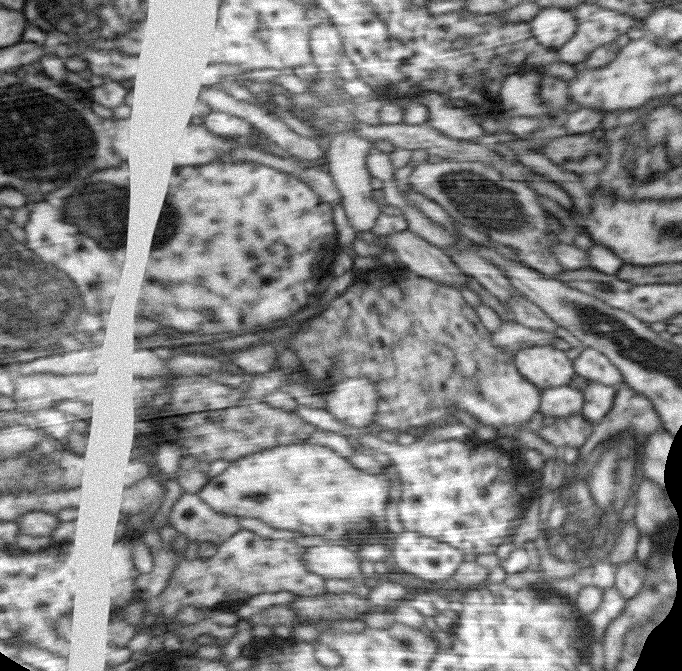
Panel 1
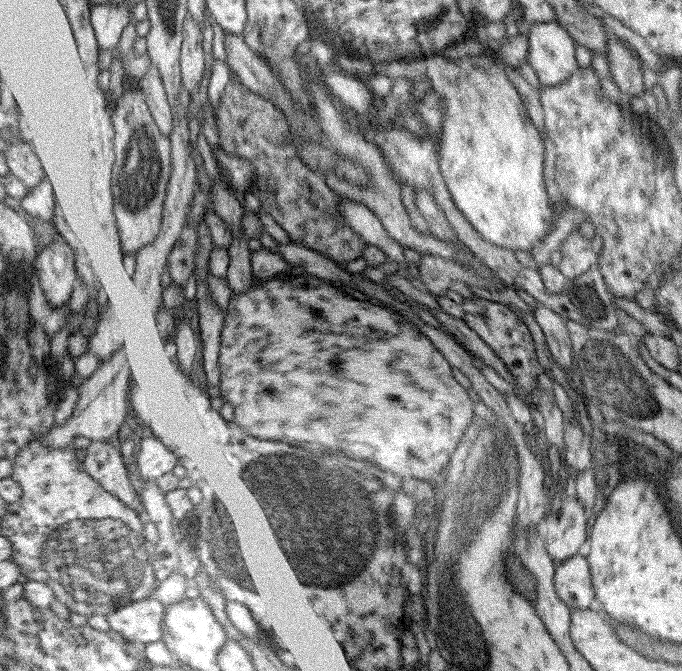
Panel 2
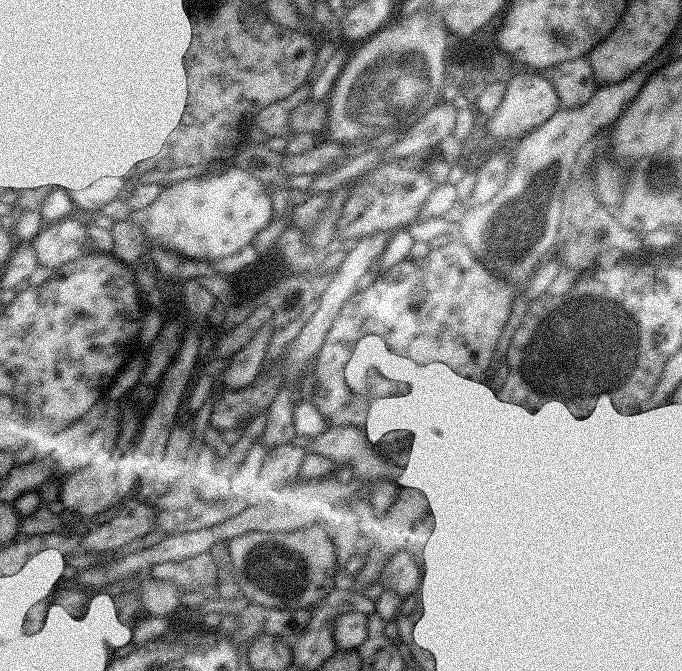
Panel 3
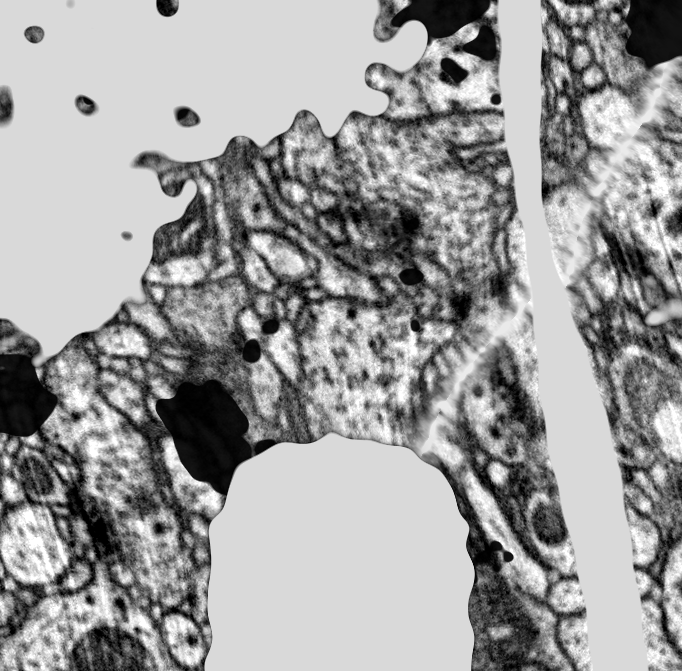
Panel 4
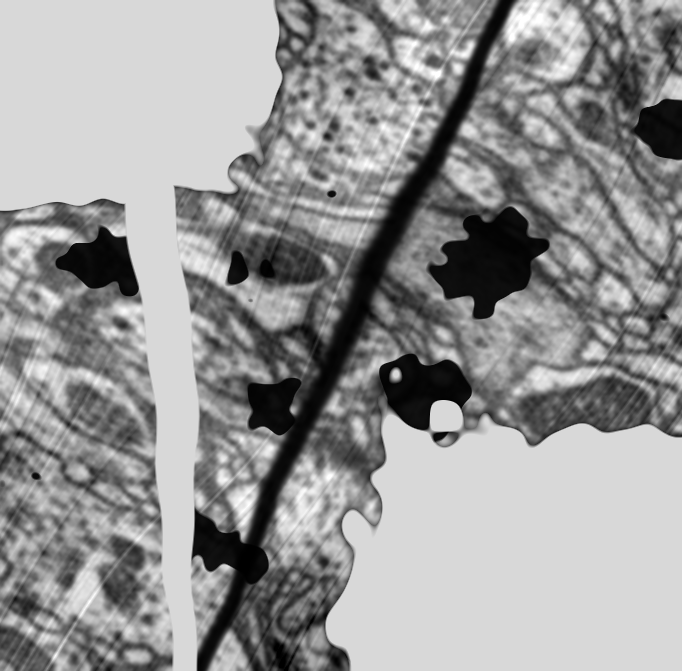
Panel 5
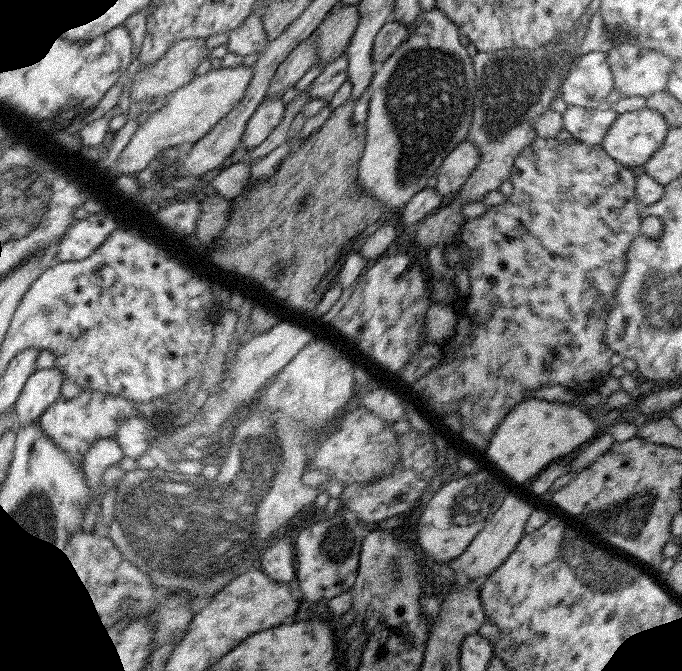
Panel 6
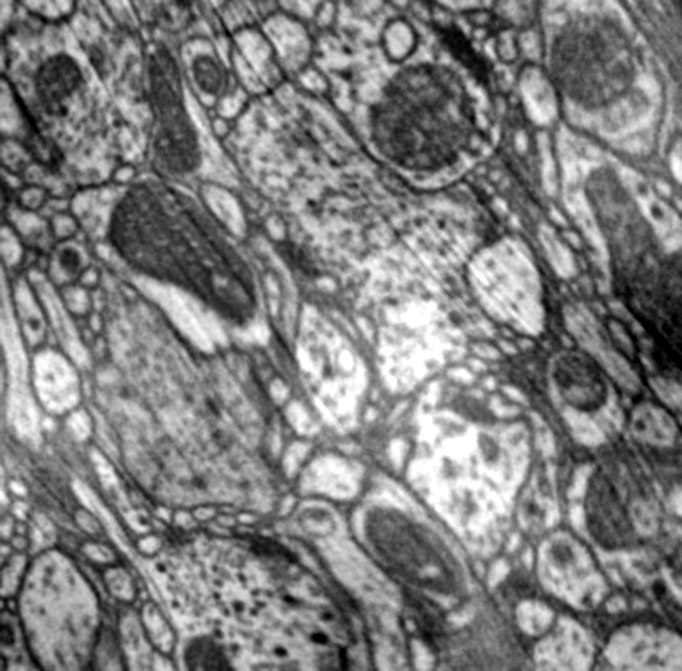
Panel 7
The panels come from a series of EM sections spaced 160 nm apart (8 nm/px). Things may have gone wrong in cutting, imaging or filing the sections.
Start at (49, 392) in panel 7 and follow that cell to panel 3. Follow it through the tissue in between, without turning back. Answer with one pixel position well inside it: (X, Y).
(401, 573)

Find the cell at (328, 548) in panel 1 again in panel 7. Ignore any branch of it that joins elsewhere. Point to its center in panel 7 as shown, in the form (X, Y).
(541, 100)

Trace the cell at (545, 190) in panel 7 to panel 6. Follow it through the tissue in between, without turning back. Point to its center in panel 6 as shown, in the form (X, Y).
(661, 432)

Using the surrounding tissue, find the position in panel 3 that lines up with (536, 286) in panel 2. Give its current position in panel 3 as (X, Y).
(299, 164)

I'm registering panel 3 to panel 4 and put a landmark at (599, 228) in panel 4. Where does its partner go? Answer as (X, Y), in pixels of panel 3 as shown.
(223, 176)

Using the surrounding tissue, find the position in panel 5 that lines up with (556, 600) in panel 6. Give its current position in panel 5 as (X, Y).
(9, 504)

